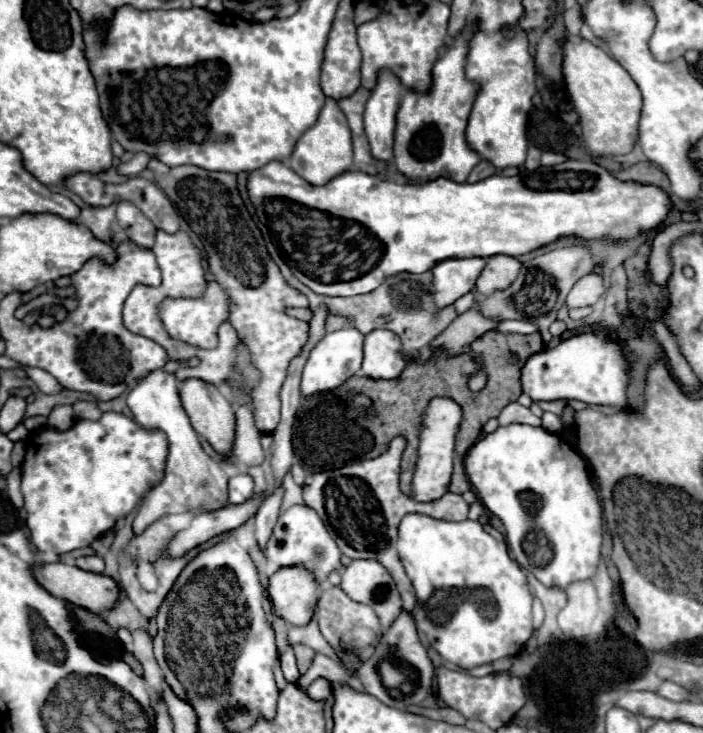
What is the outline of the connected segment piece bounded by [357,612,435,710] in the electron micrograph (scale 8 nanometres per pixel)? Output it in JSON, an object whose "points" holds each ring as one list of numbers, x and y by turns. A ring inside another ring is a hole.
{"points":[[401,612,399,620,395,620,395,624,391,624,391,628,385,630,383,640,379,642,379,648,375,650,375,656,371,656,371,660,367,660,367,664,361,664,361,668,357,670,357,678,361,680,361,684,365,686,365,690,369,694,373,694,375,698,379,698,383,704,405,710,409,706,419,706,431,692,431,684,433,684,433,662,427,656,427,650,423,648,417,628,415,628,415,620,411,616,407,616,407,612],[383,662,389,662,395,670,399,670,403,674,403,682,399,686,387,688,387,684,383,682,383,676,379,674,379,666]]}

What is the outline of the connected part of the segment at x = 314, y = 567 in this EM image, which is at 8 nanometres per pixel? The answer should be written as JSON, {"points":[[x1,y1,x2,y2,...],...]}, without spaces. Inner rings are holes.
{"points":[[293,506,287,512,283,512,273,528,273,536,267,542,265,548,265,556,269,562,277,564,277,566,305,566,313,572,317,582,325,582,327,574,333,570,341,568,341,552,335,544,335,540,331,540,323,520,319,520,317,512,307,508,307,506]]}

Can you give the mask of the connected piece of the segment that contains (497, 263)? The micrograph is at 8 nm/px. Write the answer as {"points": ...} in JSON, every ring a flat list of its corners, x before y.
{"points":[[503,254,491,256,485,270,475,282,475,288,481,296,491,296,497,290,509,288,515,282,519,270,521,270,521,262,517,258,503,256]]}

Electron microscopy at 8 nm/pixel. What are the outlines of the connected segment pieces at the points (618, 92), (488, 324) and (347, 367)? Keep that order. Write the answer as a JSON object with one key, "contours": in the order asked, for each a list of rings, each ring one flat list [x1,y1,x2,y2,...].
{"contours":[[[565,38,563,42,563,76,571,102,579,114,583,138,591,156,615,156,631,152,637,140,641,112,641,92,627,70,605,50,583,38]],[[471,308,463,314,459,314,443,332,441,336,431,344,431,350,443,348,447,354,463,354,469,352,469,346,473,340,483,336,485,332,499,326,499,320,491,320,483,316,477,308]],[[343,328,337,332,325,334,325,338,311,350,311,356,303,370,301,380,301,396,309,400,315,394,331,392,339,388,343,382,347,382,351,376,357,374,363,360,363,334,355,328]]]}

